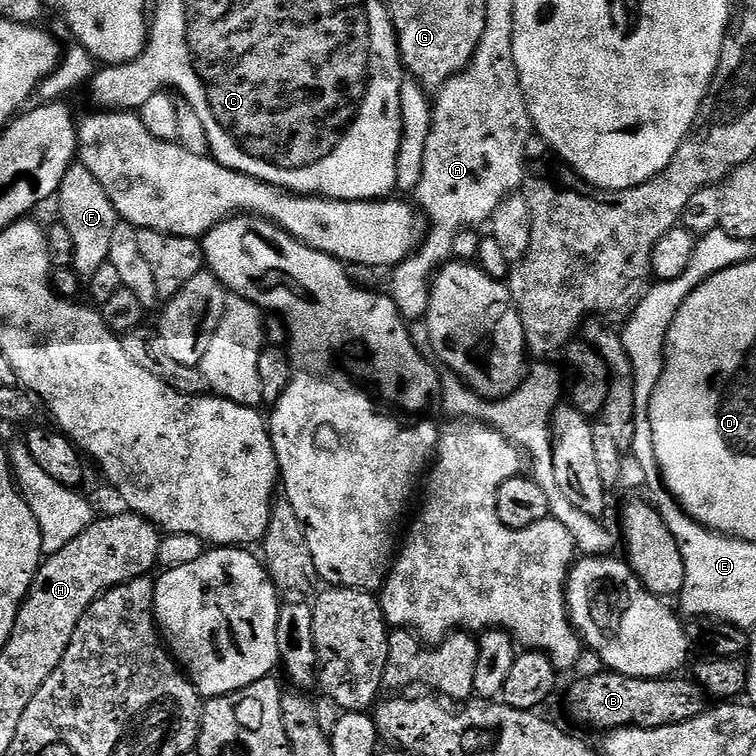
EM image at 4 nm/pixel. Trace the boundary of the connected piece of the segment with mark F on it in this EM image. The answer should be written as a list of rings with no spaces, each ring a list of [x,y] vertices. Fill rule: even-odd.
[[[79,162],[72,163],[66,170],[60,183],[59,200],[59,223],[64,224],[66,230],[70,230],[70,238],[74,238],[72,268],[81,281],[91,281],[92,276],[108,263],[110,237],[114,235],[118,223],[116,207],[114,202],[110,202],[106,190],[102,190],[102,182],[98,182],[98,178],[94,178],[94,174],[90,174],[90,170]]]

